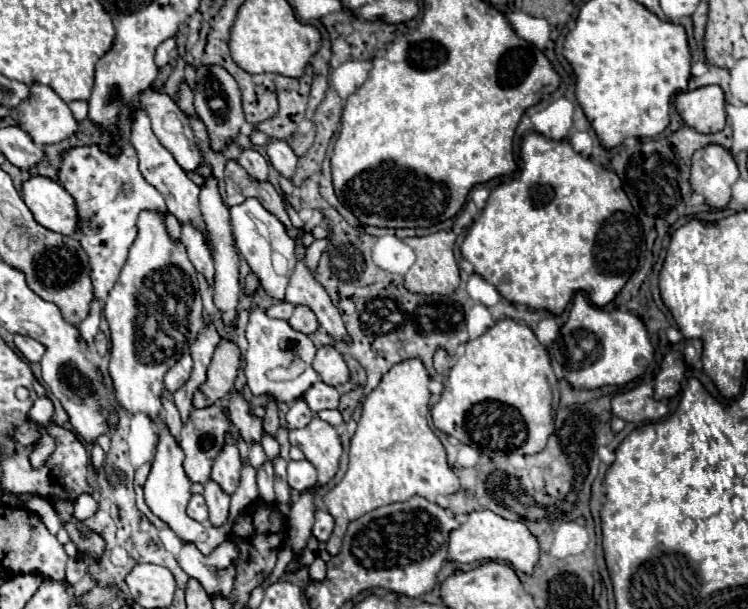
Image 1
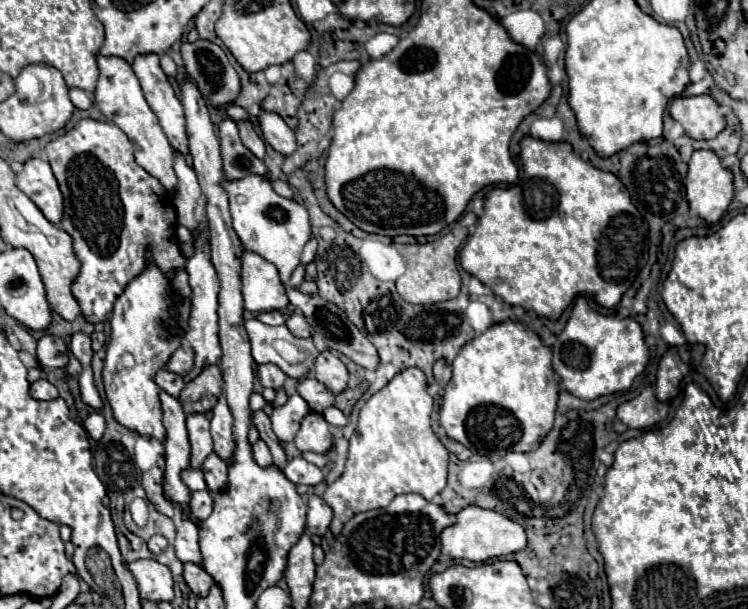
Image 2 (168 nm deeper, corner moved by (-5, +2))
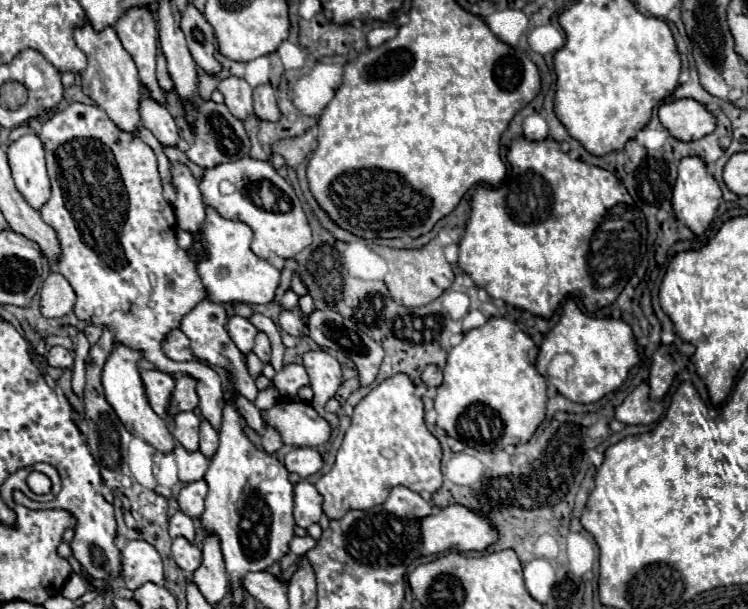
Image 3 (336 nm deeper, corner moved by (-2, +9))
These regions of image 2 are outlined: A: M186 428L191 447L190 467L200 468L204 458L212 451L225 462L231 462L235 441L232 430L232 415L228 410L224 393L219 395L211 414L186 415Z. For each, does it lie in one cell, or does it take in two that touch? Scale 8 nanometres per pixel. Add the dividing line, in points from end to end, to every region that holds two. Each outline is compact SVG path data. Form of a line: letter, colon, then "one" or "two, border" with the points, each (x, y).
A: two, border (209, 415), (209, 432), (214, 450)

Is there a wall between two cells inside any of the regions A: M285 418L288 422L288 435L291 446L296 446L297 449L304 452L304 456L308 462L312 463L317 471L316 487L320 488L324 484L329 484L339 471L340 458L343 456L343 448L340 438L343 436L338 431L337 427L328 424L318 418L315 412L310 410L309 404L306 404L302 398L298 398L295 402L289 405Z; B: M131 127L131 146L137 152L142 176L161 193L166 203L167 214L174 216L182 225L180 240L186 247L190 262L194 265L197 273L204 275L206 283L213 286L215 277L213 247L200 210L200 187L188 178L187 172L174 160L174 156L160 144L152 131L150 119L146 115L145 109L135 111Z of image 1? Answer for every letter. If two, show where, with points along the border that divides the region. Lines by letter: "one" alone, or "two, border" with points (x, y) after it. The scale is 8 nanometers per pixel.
A: two, border (315, 413), (302, 427), (289, 429)
B: two, border (182, 226), (185, 224), (193, 226), (203, 237), (211, 254)

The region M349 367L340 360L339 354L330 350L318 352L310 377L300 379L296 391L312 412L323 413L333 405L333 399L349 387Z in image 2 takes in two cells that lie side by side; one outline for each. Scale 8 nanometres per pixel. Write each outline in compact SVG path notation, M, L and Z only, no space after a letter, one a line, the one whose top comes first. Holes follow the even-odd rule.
M330 350L318 352L312 375L327 387L331 394L339 395L349 387L349 367L340 360L339 354Z
M313 375L300 379L296 387L297 394L309 404L312 412L323 413L325 408L333 405L334 394Z

